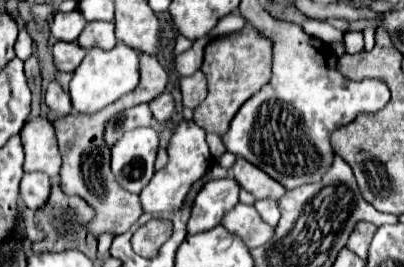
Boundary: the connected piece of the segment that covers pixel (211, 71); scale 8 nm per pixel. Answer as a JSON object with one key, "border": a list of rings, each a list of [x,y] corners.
{"border":[[[248,20],[242,30],[212,40],[204,50],[204,64],[202,64],[202,72],[208,78],[208,96],[194,110],[194,122],[206,132],[224,134],[230,126],[230,120],[240,110],[240,106],[248,98],[252,98],[264,84],[268,84],[270,66],[272,66],[272,40],[266,38]]]}

